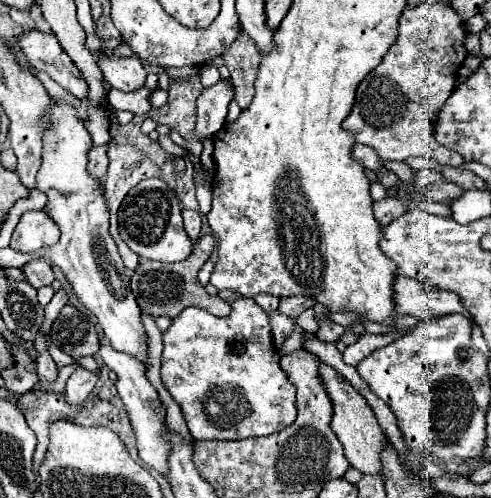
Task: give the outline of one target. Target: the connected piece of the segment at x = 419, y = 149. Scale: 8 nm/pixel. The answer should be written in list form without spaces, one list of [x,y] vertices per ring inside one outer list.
[[[424,1],[414,9],[404,9],[398,21],[396,41],[382,63],[358,85],[356,103],[344,127],[354,131],[356,141],[370,145],[384,161],[428,157],[440,165],[458,167],[458,153],[438,145],[434,129],[440,107],[456,87],[458,67],[468,57],[466,39],[466,25],[452,5]]]

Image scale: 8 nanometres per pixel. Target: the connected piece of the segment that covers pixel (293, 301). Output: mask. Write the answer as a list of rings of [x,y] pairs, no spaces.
[[[284,297],[284,299],[280,299],[278,311],[296,321],[300,317],[300,313],[304,313],[310,307],[314,307],[314,303],[316,303],[314,299],[310,299],[310,303],[308,303],[308,297]]]

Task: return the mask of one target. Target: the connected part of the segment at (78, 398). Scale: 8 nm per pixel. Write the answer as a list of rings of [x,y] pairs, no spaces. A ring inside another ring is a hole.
[[[80,367],[66,383],[66,391],[64,391],[64,401],[72,407],[82,407],[82,403],[86,401],[86,397],[90,395],[90,391],[94,389],[98,381],[96,373],[86,371],[84,367]]]

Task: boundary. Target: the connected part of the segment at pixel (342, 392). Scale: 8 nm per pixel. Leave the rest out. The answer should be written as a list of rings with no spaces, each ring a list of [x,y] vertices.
[[[320,363],[320,377],[324,381],[324,387],[332,399],[334,405],[334,417],[332,417],[332,429],[336,433],[336,437],[342,441],[344,445],[344,453],[346,459],[350,461],[350,465],[354,469],[358,469],[364,475],[380,475],[382,477],[382,461],[380,461],[380,453],[386,445],[386,435],[380,429],[376,415],[372,413],[372,407],[364,401],[364,397],[340,375],[336,373],[330,365]]]

